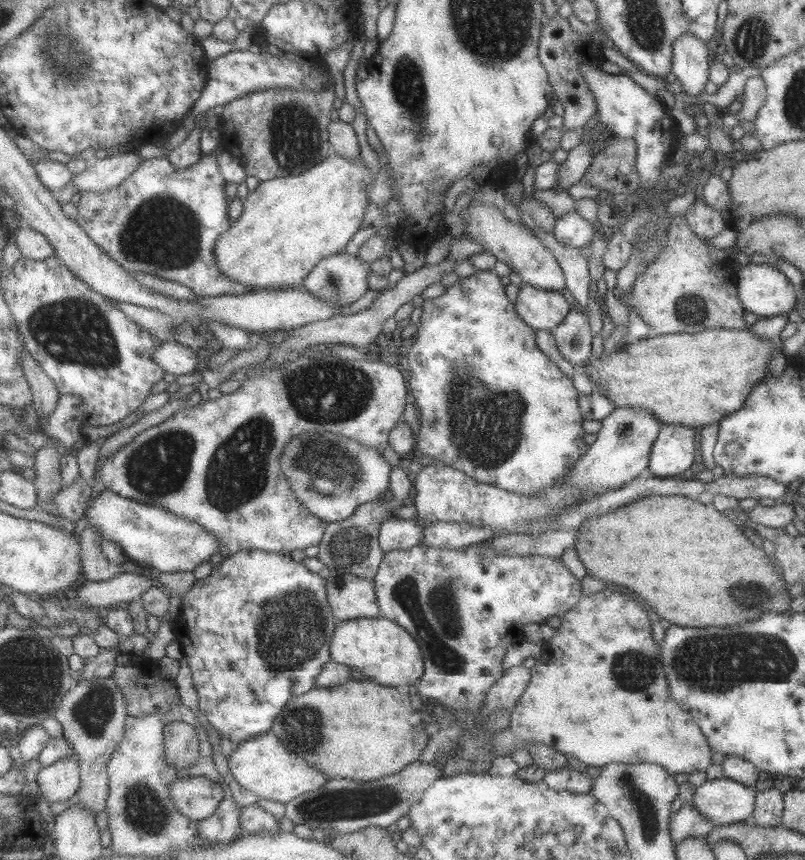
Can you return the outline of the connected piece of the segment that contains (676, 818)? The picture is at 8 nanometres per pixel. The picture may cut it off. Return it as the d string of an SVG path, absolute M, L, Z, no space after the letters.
M687 803L679 807L678 812L669 818L669 837L673 844L684 838L703 837L709 834L715 825L707 821L693 805Z

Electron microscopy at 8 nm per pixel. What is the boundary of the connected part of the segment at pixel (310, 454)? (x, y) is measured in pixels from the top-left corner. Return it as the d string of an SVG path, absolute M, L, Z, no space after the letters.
M305 432L287 444L283 456L283 470L295 496L328 523L347 520L361 504L381 500L390 490L393 467L381 449L333 432Z

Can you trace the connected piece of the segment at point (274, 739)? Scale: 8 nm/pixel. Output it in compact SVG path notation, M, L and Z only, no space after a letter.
M267 732L257 738L252 736L237 744L233 754L229 756L228 767L233 778L245 790L253 792L260 799L283 803L289 803L300 795L318 790L330 780L327 774L315 768L309 761L285 748L285 743L273 732Z

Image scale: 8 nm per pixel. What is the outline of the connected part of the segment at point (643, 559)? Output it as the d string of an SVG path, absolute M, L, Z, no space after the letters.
M651 494L651 496L643 496L643 498L637 498L633 500L633 504L624 504L615 508L615 510L609 510L601 516L593 518L585 518L581 524L579 524L577 531L575 531L575 553L577 553L577 559L583 563L585 567L585 574L599 580L603 578L603 582L613 582L613 584L621 584L621 586L627 586L629 590L633 590L635 594L641 596L649 606L653 606L653 610L665 618L667 622L671 624L677 624L677 626L735 626L735 624L743 624L743 622L751 622L755 618L759 618L761 614L765 613L785 613L788 612L789 597L788 587L783 583L781 576L773 570L769 557L765 555L765 552L761 547L755 547L749 541L746 535L744 535L742 528L736 526L727 517L724 512L718 511L712 504L702 504L698 502L695 497L686 497L683 495L677 496L665 496L659 494Z

